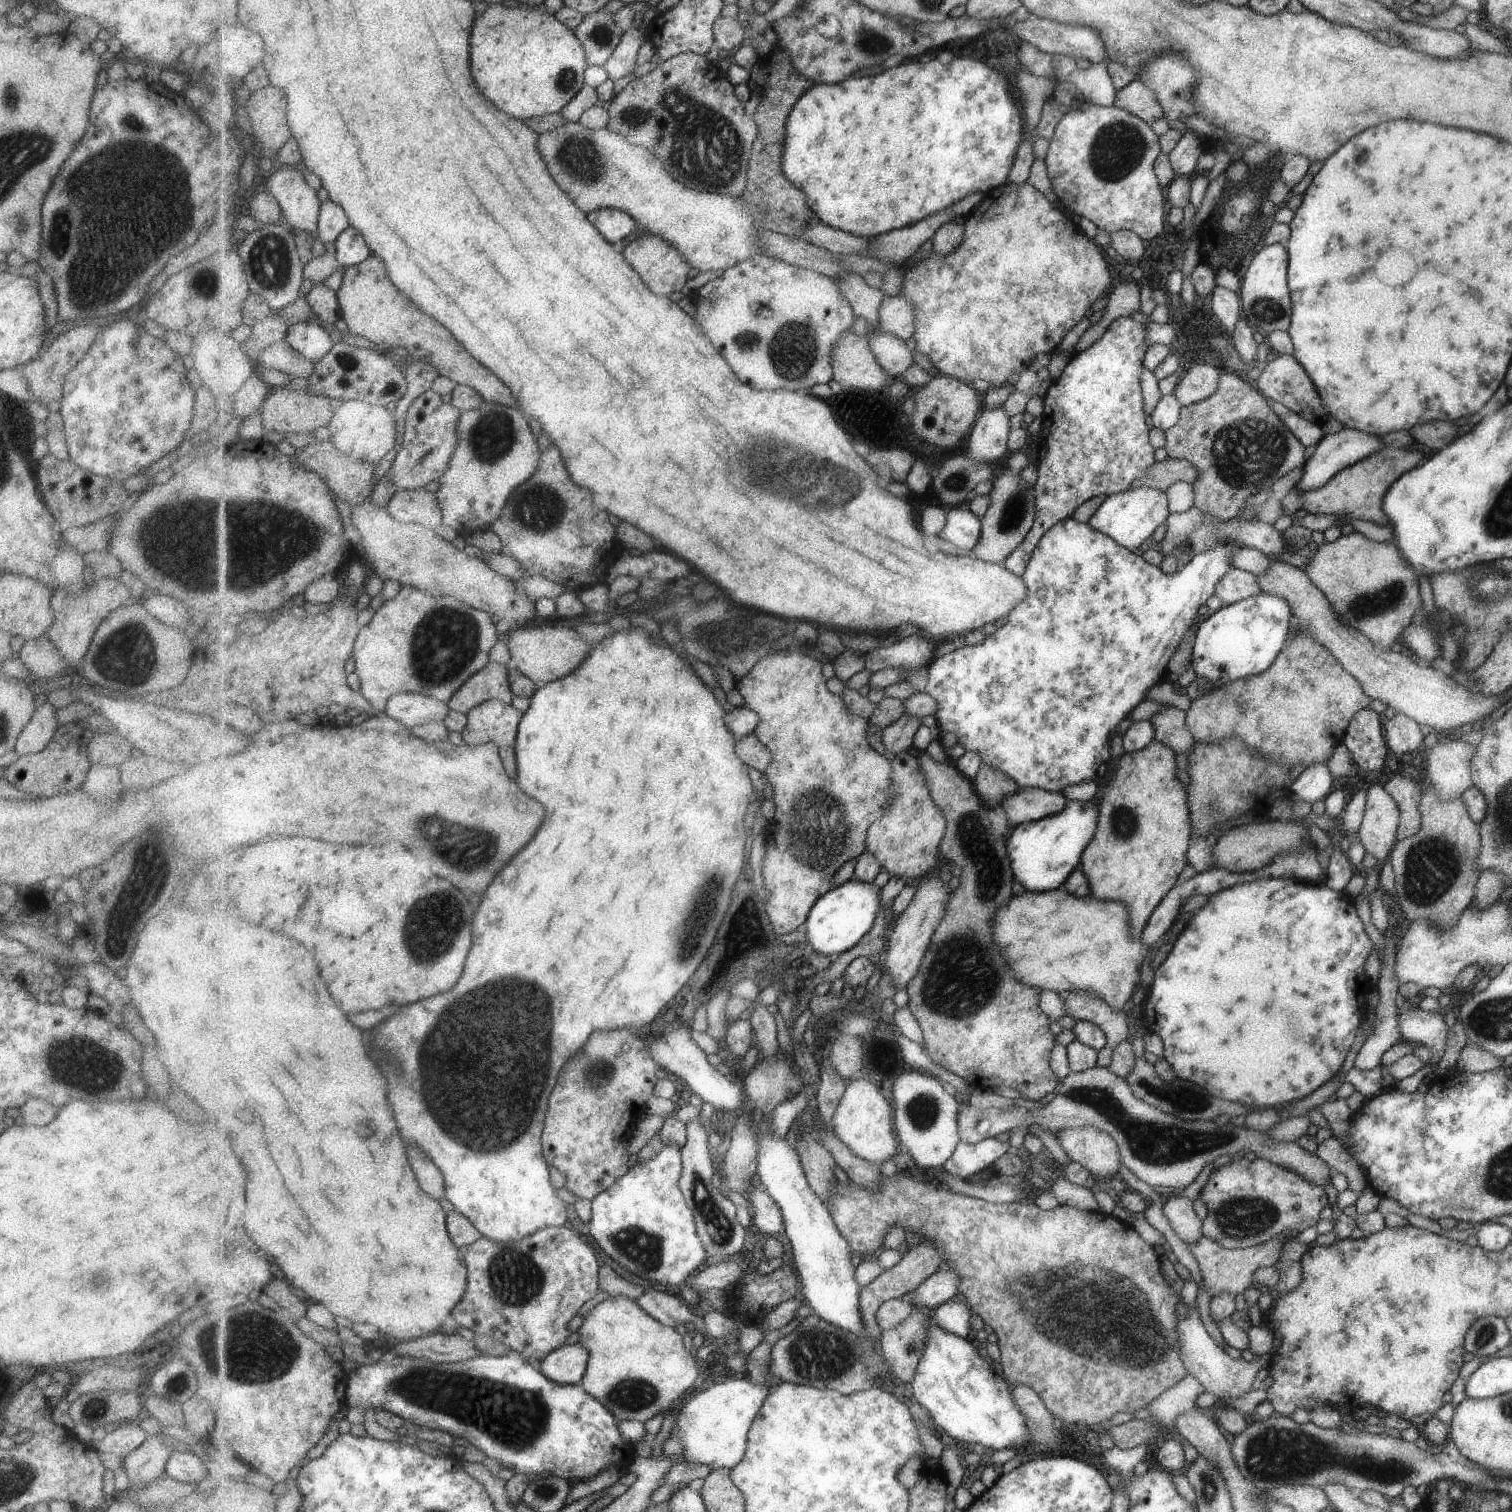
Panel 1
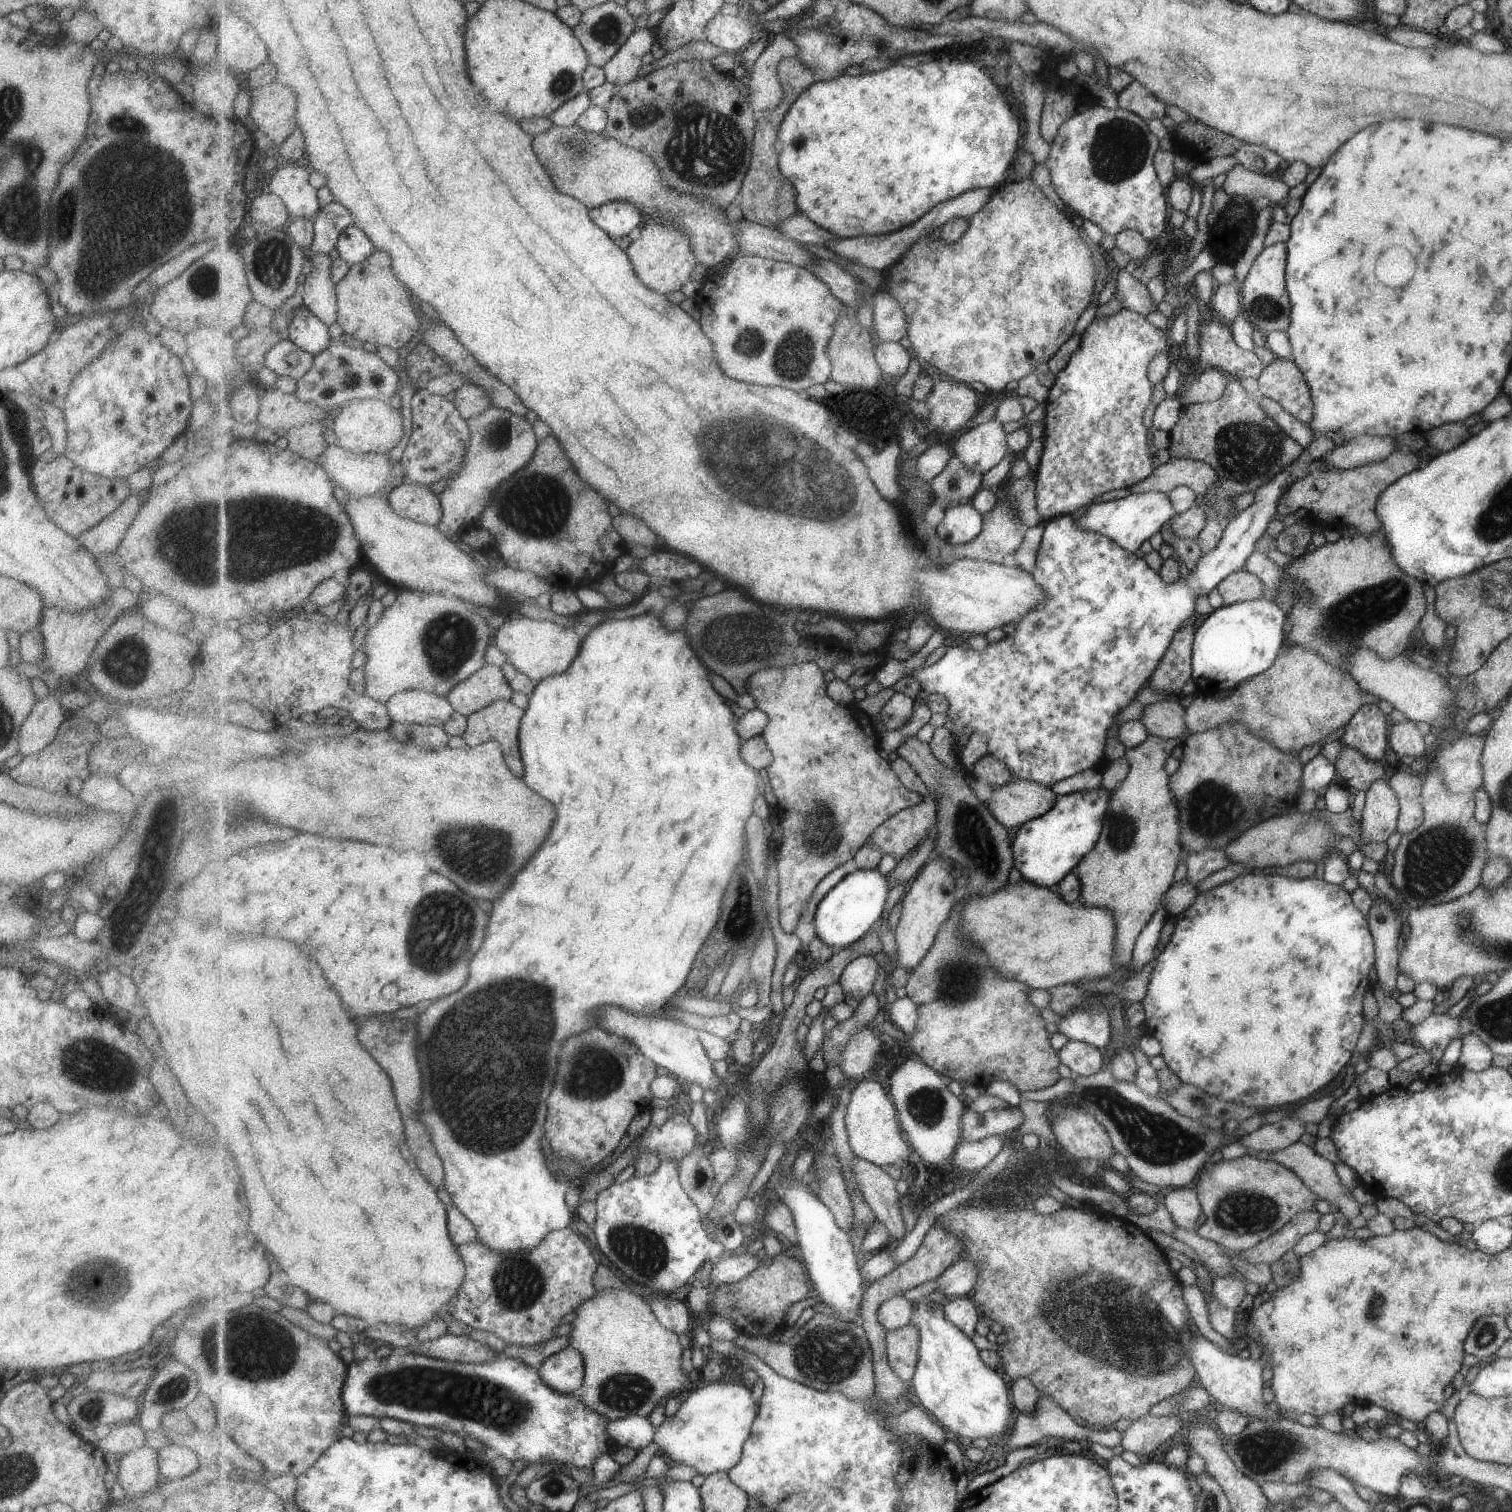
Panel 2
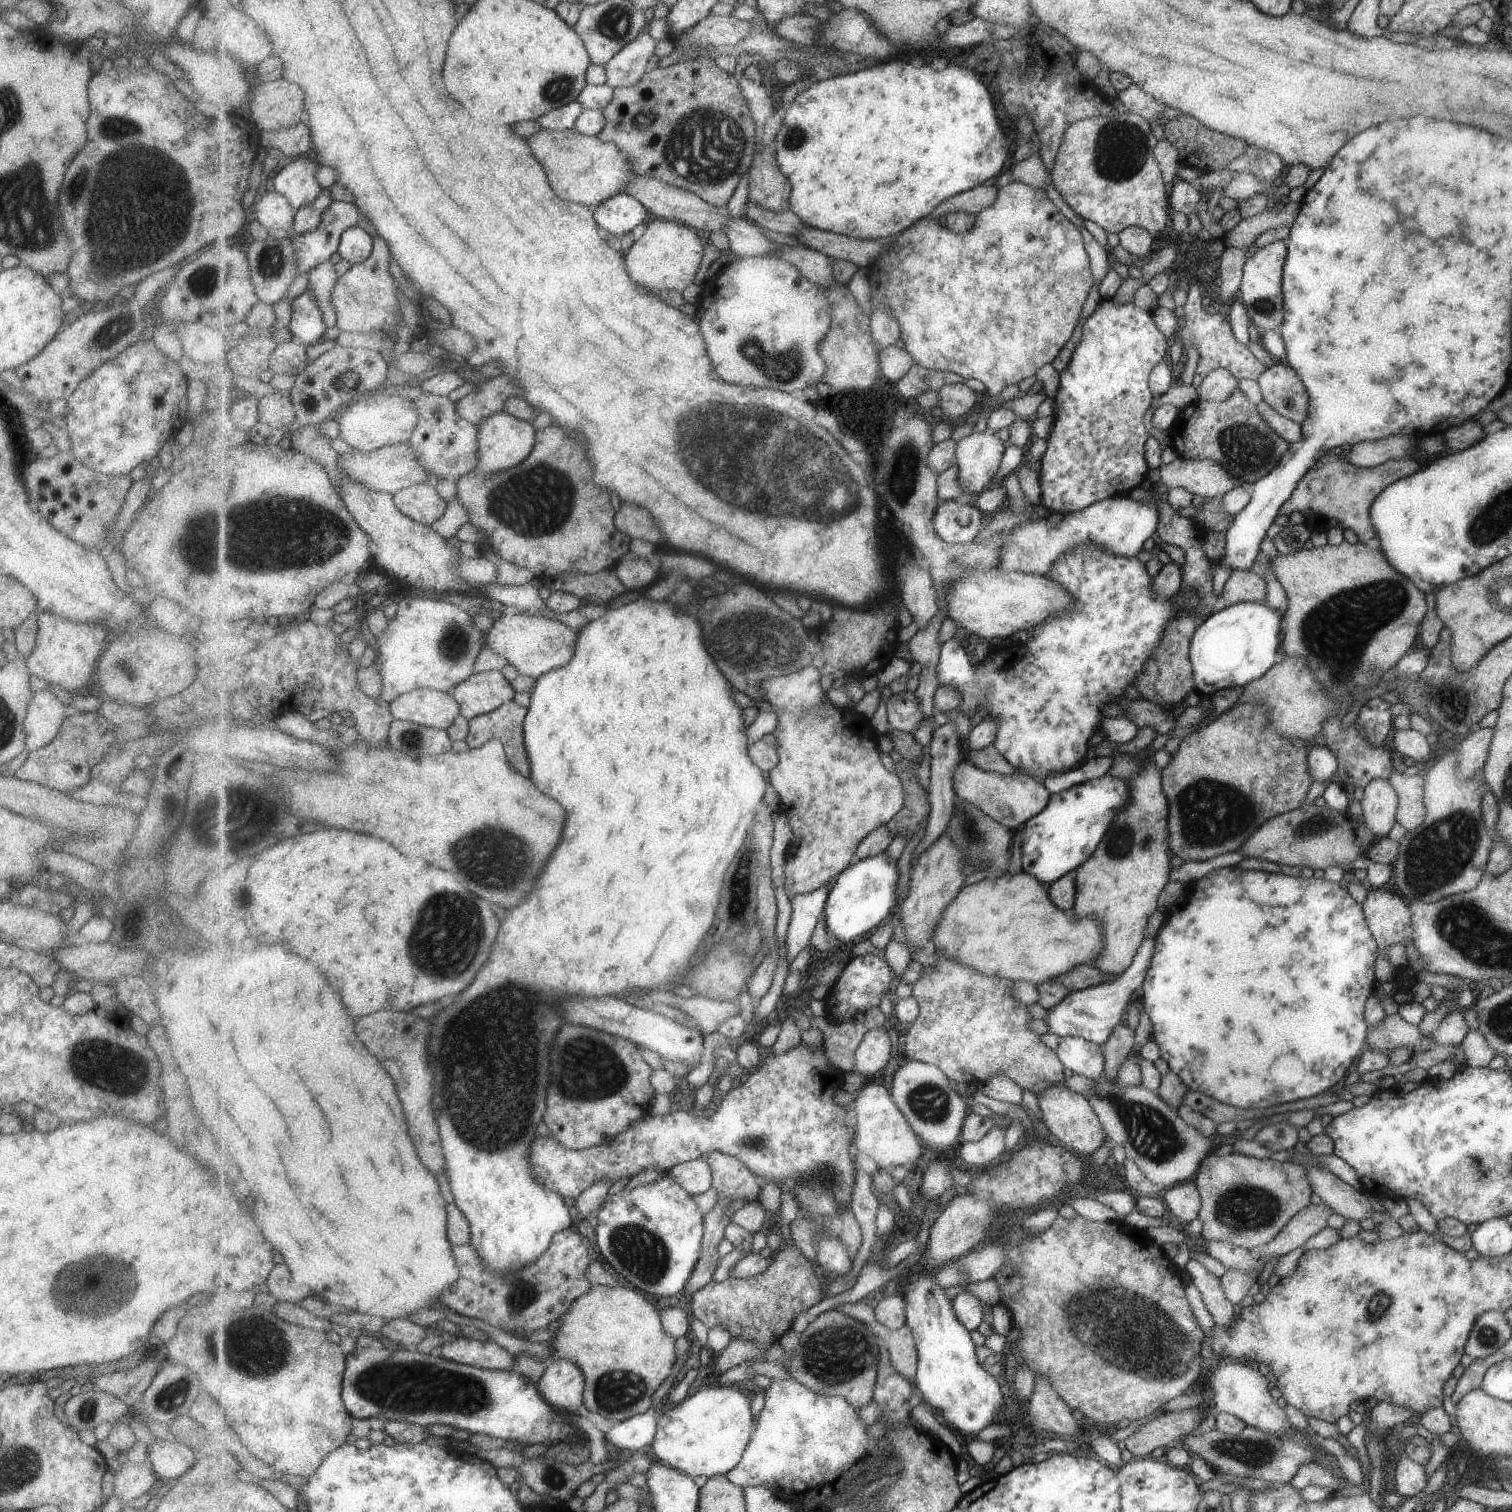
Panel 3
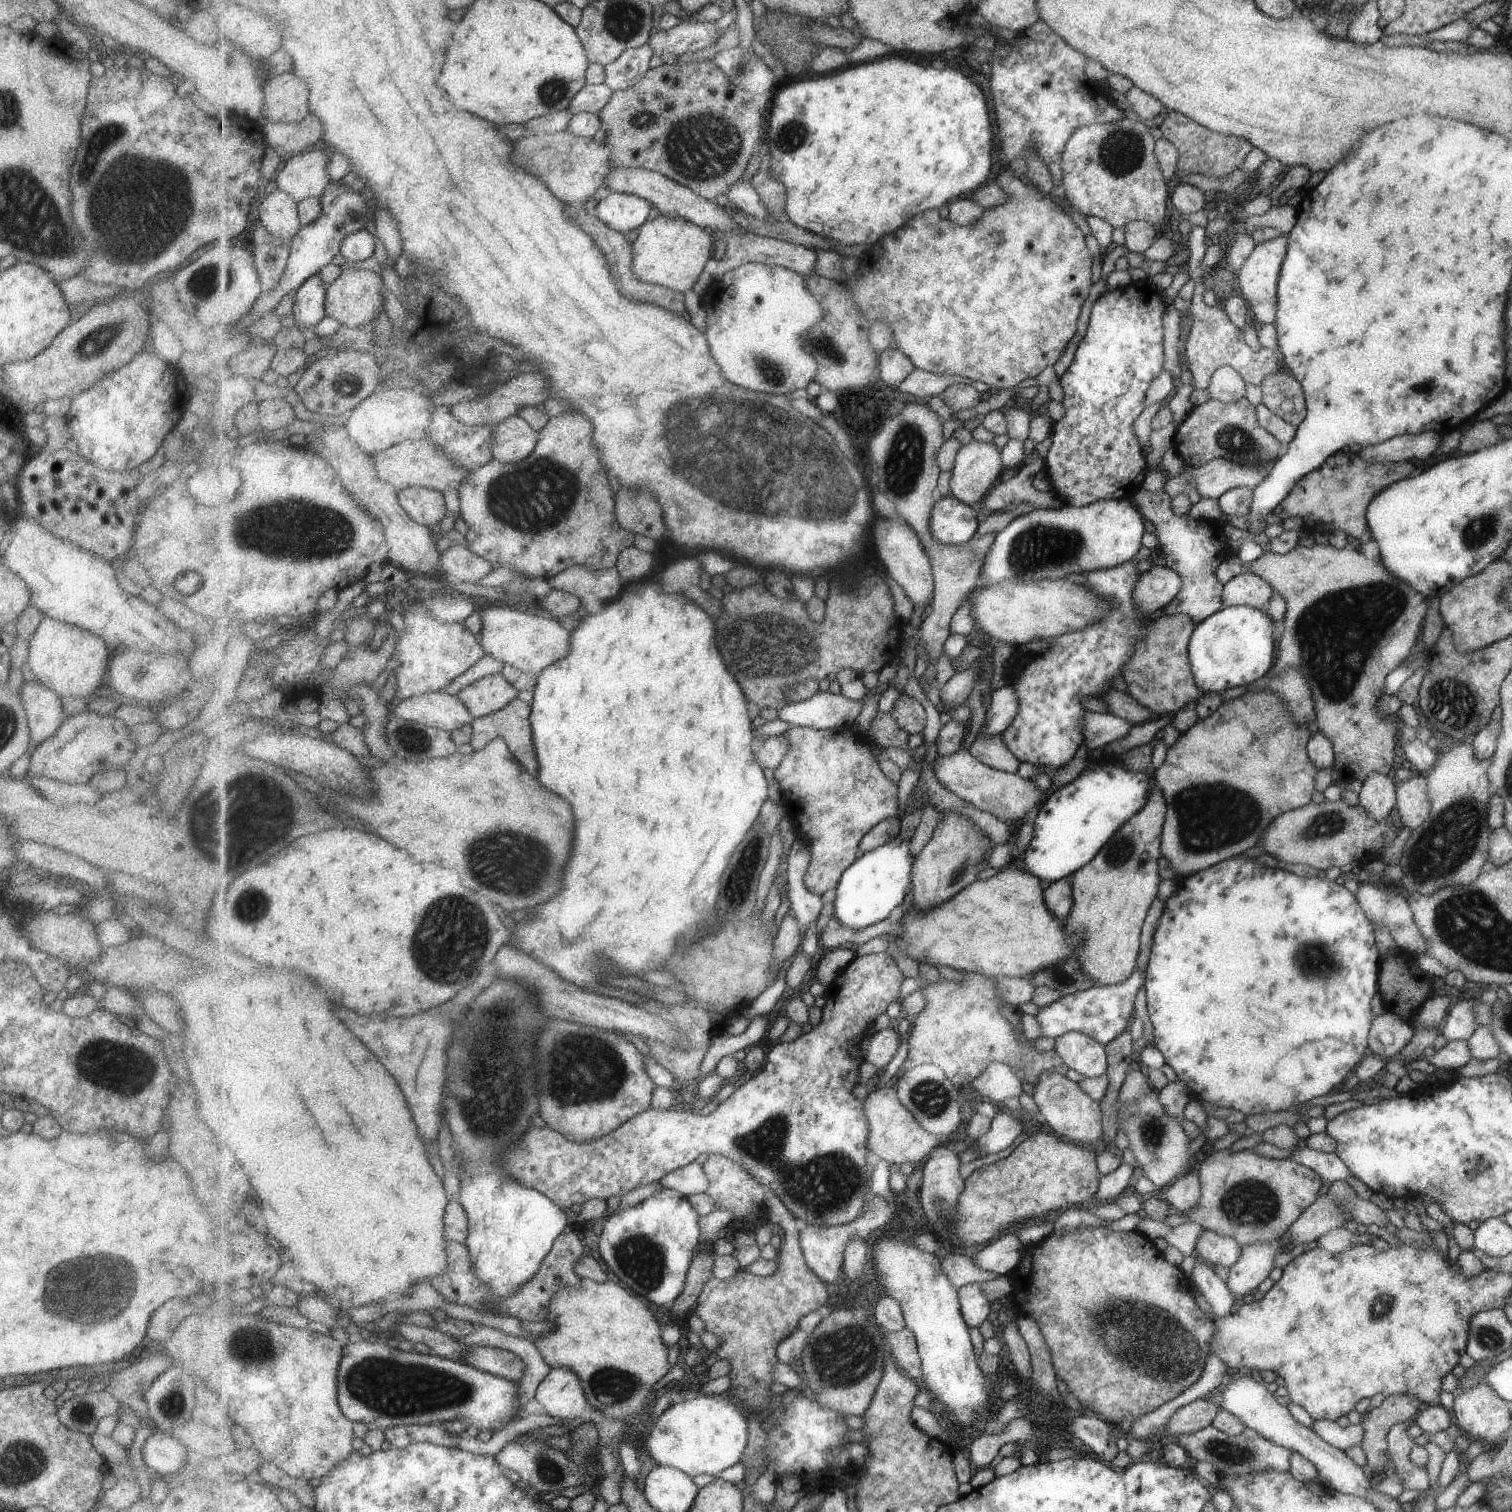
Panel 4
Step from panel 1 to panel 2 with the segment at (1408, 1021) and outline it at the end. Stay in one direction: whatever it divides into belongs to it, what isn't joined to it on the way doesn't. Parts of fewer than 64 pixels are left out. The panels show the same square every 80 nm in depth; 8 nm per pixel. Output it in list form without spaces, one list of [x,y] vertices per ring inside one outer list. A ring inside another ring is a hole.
[[[1433,1014],[1421,1024],[1411,1024],[1412,1044],[1419,1045],[1424,1051],[1435,1050],[1441,1054],[1453,1038],[1460,1037],[1458,1019],[1447,1015]]]

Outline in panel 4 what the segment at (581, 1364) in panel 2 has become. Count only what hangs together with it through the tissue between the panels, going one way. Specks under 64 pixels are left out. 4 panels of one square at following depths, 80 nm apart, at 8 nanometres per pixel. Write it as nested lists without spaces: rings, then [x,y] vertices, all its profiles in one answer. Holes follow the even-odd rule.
[[[555,1368],[538,1385],[535,1400],[542,1405],[544,1413],[559,1418],[586,1418],[589,1402],[584,1393],[583,1383],[568,1368]]]

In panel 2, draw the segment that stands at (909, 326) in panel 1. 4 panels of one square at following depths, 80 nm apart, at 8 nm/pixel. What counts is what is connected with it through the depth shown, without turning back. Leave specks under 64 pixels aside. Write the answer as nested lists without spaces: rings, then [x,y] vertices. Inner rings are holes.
[[[877,291],[873,302],[873,331],[877,341],[907,338],[908,318],[901,303],[889,292]]]

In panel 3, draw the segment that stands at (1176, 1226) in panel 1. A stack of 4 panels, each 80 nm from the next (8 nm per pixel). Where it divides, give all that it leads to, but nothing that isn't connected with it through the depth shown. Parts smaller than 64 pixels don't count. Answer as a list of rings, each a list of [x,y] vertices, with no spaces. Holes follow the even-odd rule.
[[[1193,1178],[1173,1185],[1163,1194],[1166,1215],[1173,1219],[1178,1226],[1187,1224],[1197,1216],[1200,1210],[1200,1192]]]

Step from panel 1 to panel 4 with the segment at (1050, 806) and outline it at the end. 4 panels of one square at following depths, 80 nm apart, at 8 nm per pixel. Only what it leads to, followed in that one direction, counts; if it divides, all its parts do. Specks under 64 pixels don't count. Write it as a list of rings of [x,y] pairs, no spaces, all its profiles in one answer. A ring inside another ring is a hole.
[[[969,748],[959,749],[950,755],[938,755],[934,761],[934,770],[949,790],[1007,824],[1021,820],[1029,810],[1043,804],[1040,800],[1043,791],[1035,790],[1029,779],[1021,778],[1017,773],[991,768],[973,756]]]

